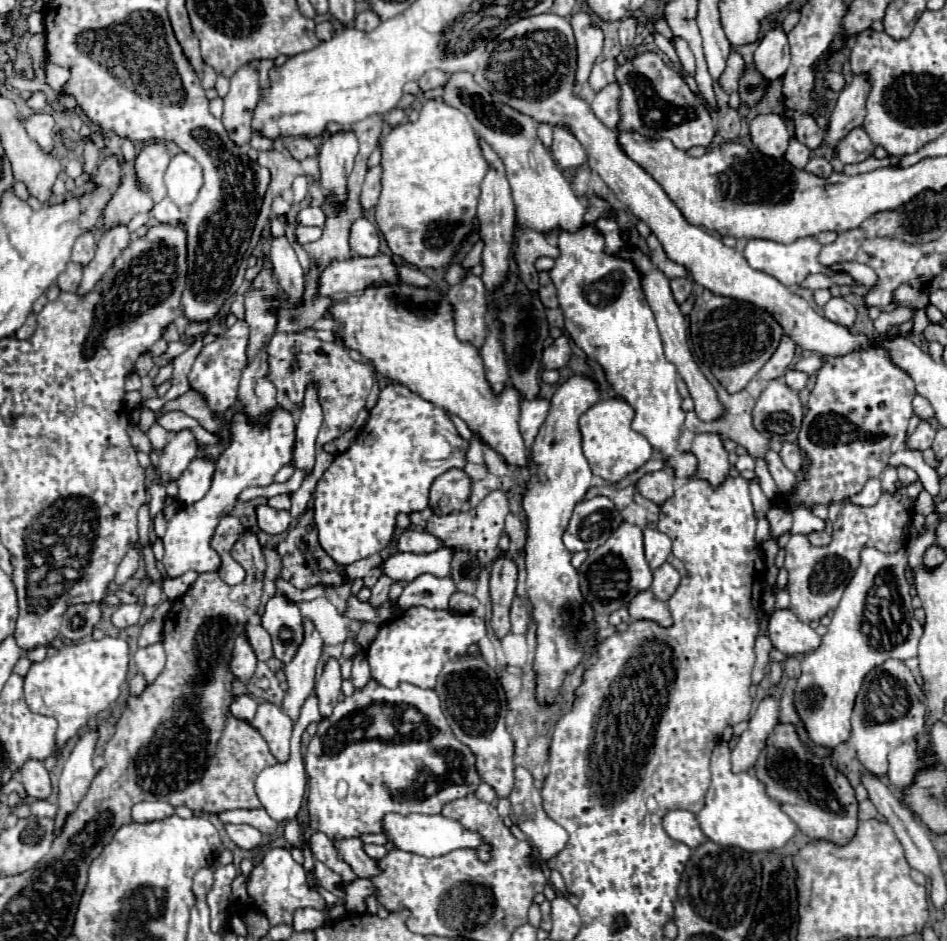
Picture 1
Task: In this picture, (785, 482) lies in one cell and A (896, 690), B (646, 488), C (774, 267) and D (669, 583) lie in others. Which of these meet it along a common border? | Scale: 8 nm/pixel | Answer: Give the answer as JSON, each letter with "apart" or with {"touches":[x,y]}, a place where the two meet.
{"A":"apart","B":"apart","C":"apart","D":"apart"}

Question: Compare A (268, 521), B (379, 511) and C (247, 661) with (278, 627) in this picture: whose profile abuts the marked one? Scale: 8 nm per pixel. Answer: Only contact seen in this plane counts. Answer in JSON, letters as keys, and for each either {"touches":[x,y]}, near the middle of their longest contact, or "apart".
{"A":"apart","B":"apart","C":"apart"}

